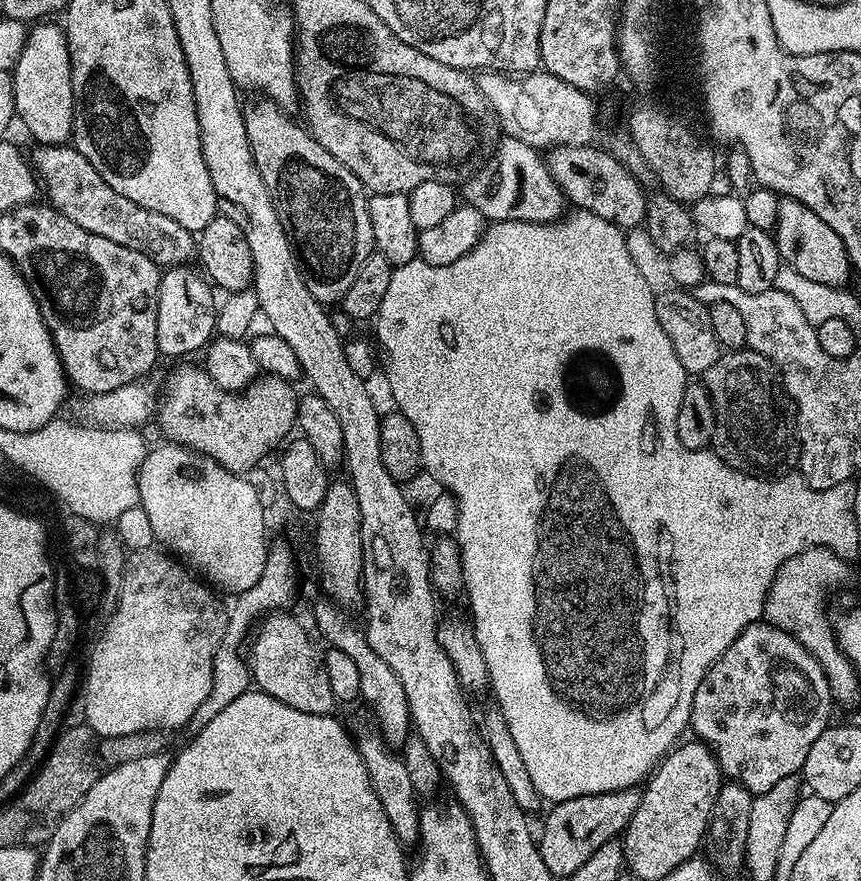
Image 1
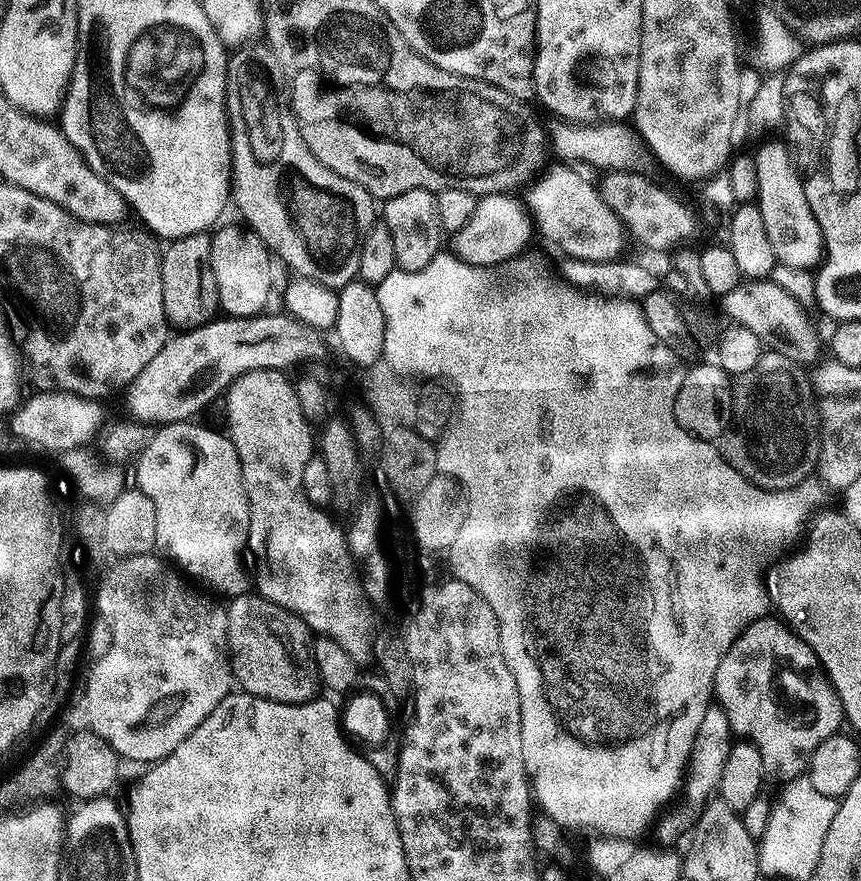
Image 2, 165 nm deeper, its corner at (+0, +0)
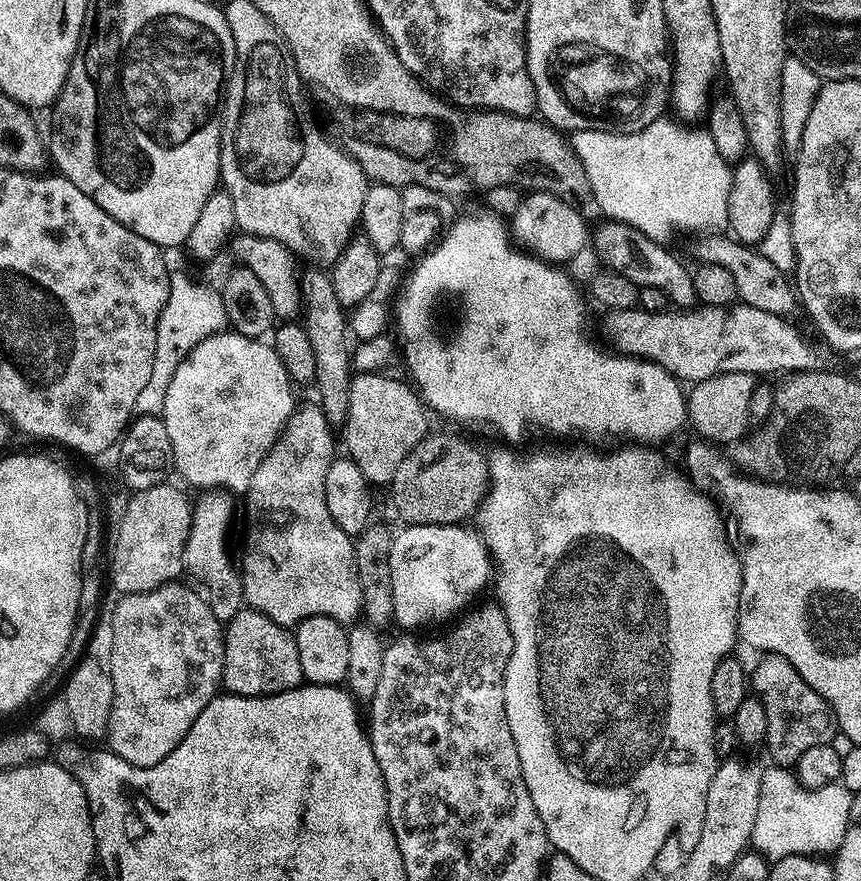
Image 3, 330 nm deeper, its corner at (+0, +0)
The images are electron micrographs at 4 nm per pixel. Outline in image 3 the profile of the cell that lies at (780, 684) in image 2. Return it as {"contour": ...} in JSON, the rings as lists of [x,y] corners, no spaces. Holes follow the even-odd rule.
{"contour":[[[768,654],[763,659],[764,661],[756,669],[751,669],[750,688],[766,710],[766,749],[768,748],[769,754],[772,755],[773,765],[795,766],[798,758],[802,758],[802,754],[806,754],[810,746],[833,743],[832,735],[837,735],[838,729],[832,714],[832,707],[808,685],[806,678],[802,678],[798,670],[794,670],[794,666],[790,666],[790,662],[786,662],[786,658]]]}

